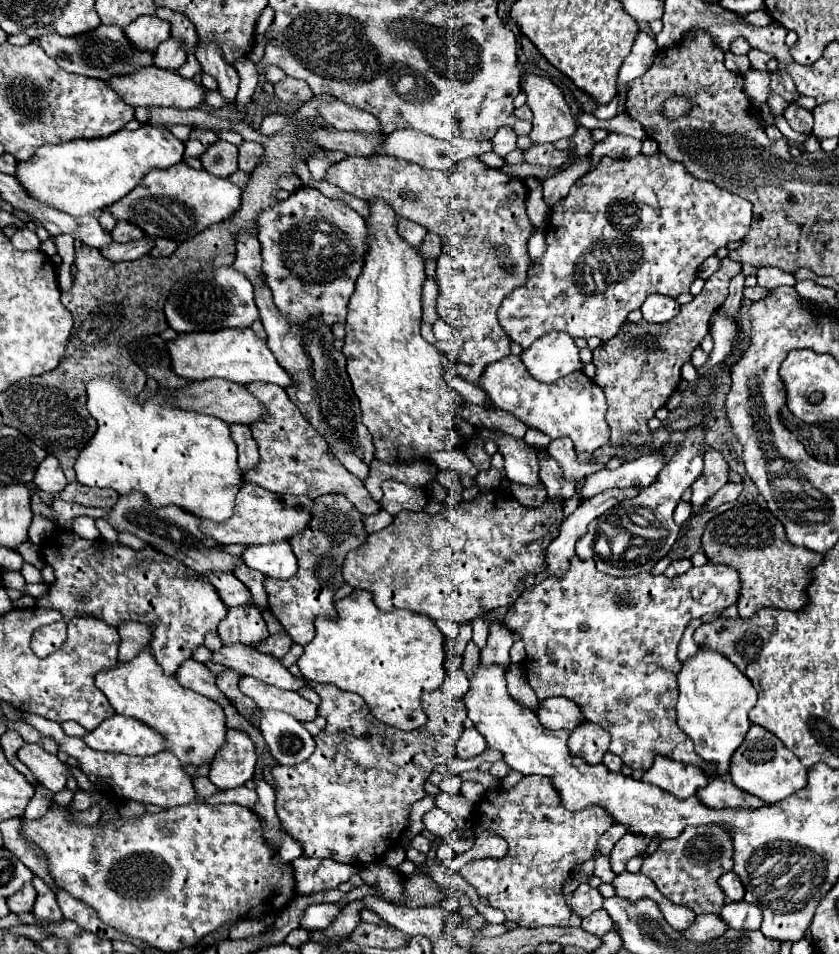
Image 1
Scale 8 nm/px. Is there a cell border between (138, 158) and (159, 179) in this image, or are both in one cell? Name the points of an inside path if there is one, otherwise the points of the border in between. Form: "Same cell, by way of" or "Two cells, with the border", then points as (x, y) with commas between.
Two cells, with the border (132, 191), (136, 189), (136, 186), (140, 185), (140, 182), (142, 182), (142, 179), (144, 179), (148, 172), (155, 169), (165, 170), (181, 162)

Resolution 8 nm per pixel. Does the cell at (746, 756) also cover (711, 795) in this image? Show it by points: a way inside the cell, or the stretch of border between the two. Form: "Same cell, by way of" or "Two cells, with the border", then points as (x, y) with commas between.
Two cells, with the border (728, 778), (738, 788), (757, 796), (766, 804)

